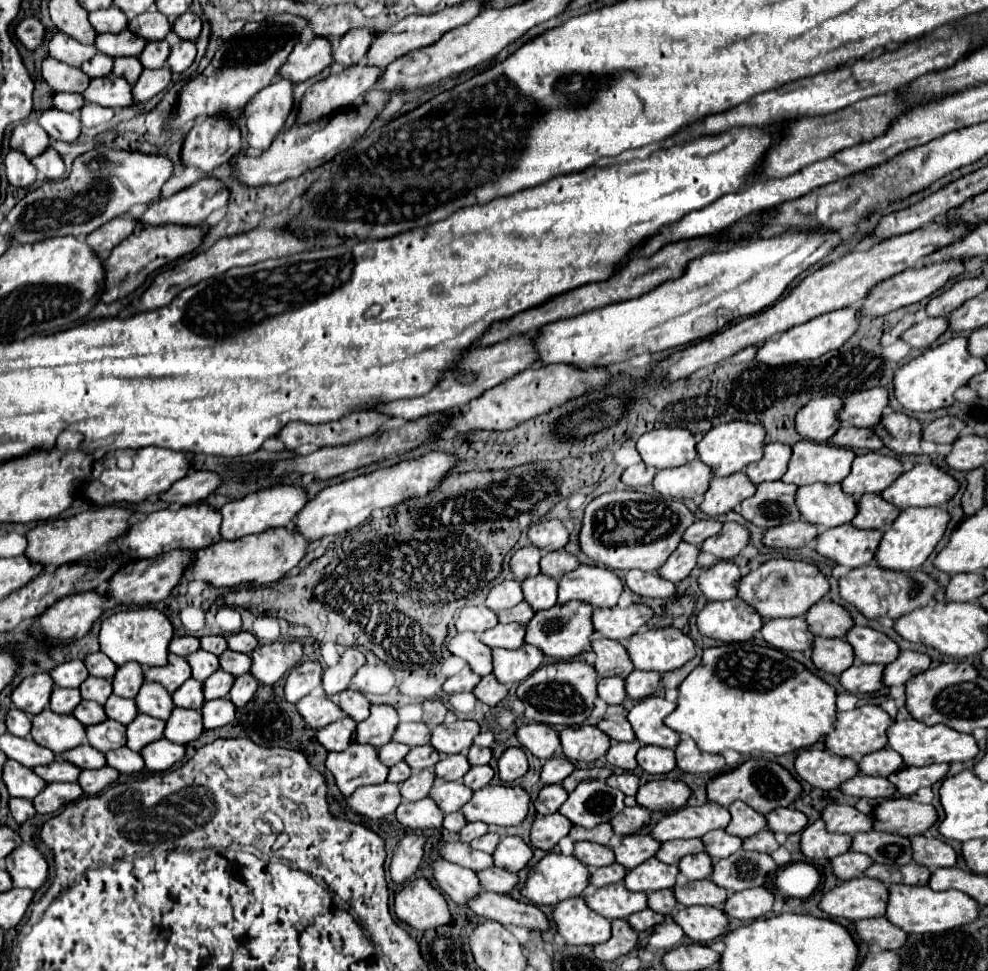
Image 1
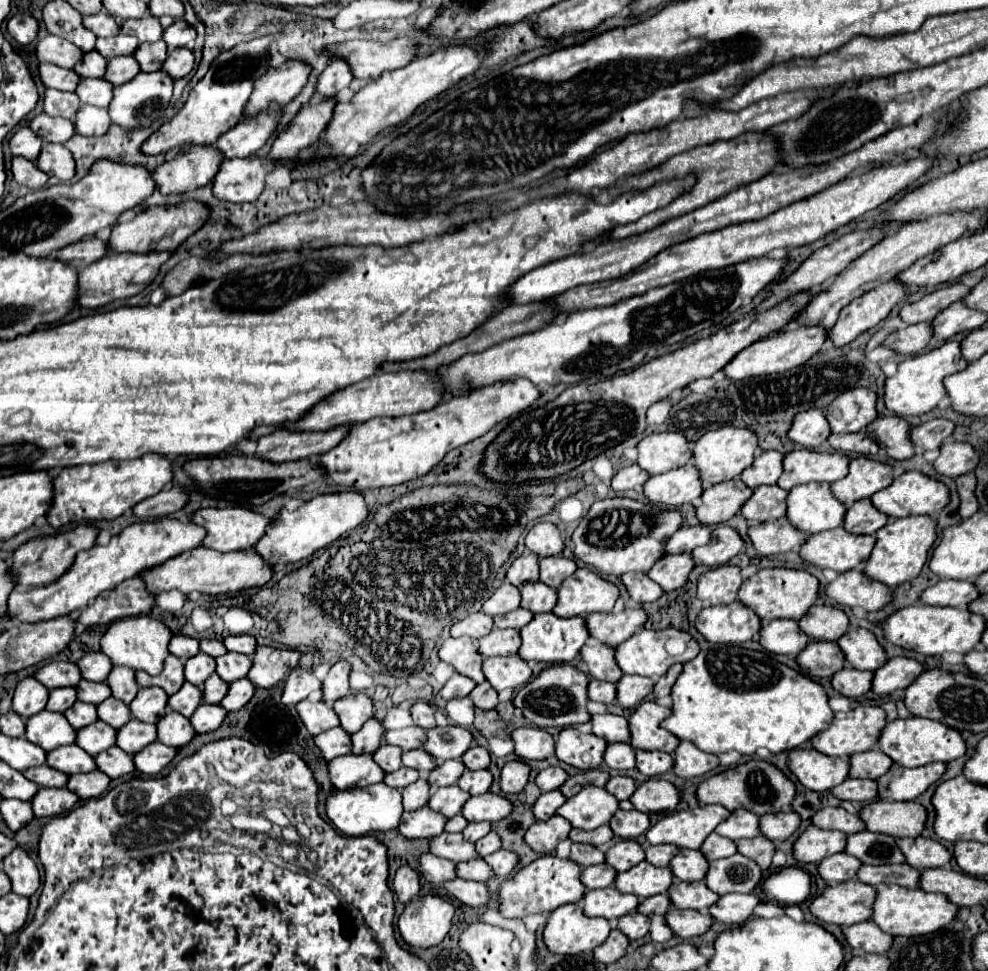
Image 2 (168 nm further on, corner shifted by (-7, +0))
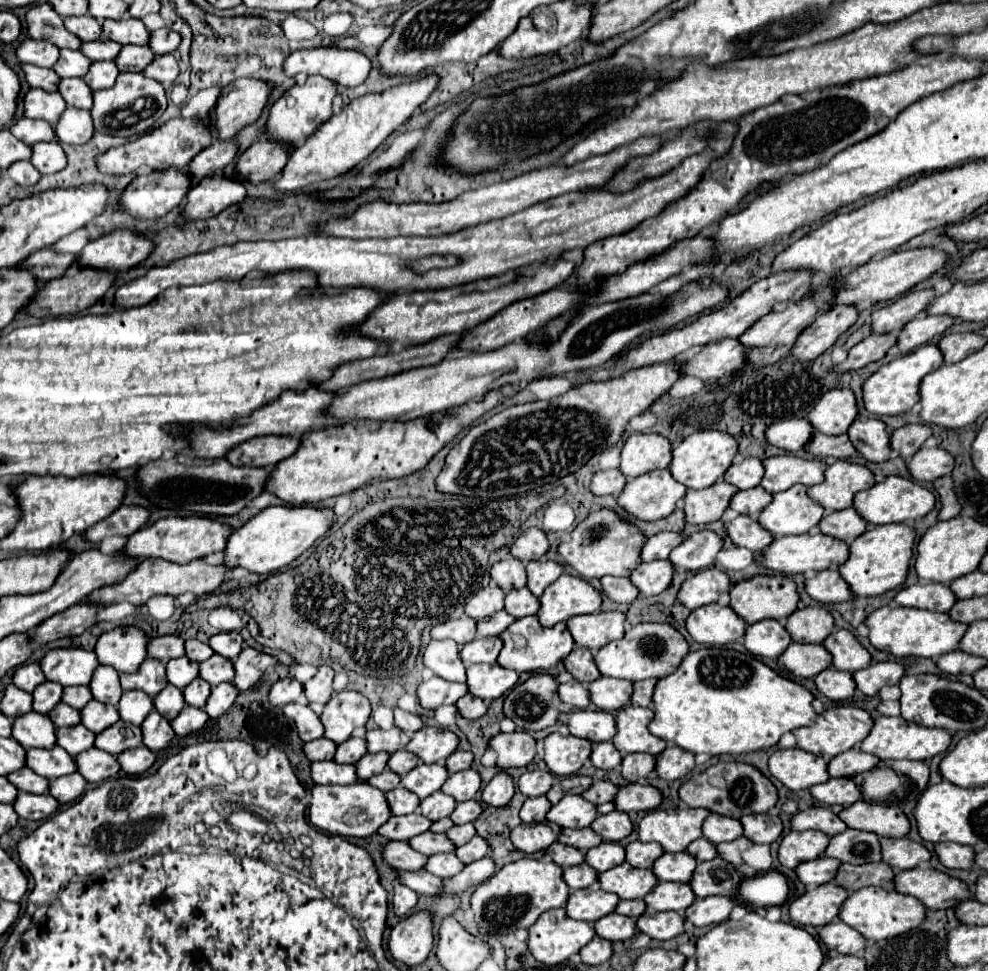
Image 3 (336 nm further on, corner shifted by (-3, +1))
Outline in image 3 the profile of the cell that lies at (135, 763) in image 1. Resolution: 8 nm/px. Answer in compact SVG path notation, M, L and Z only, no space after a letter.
M98 748L80 752L74 762L78 766L78 774L82 774L84 780L90 784L98 784L120 770L116 756L110 756L108 752L102 752Z

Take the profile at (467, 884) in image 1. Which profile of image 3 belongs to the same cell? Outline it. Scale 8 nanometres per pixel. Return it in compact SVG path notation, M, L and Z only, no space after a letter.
M386 842L382 848L382 858L394 870L420 870L424 868L428 856L422 856L408 842Z

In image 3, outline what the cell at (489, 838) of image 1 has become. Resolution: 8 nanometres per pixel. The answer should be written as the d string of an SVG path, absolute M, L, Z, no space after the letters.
M474 836L468 844L464 844L464 846L460 846L460 848L456 850L456 856L458 856L464 864L470 864L470 862L474 862L474 860L480 860L480 858L488 856L488 852L490 852L490 848L486 848L486 840L482 840L480 836Z

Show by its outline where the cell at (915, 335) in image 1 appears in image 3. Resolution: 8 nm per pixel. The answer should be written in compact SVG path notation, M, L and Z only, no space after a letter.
M870 334L860 344L848 350L848 358L842 364L836 364L834 372L850 372L860 370L870 362L876 362L886 356L886 352L896 344L896 336L874 336Z

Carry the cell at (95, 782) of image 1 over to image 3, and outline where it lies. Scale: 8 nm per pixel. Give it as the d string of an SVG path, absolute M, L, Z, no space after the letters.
M74 772L74 774L62 776L58 780L52 780L48 794L54 796L62 806L66 806L66 804L78 800L84 790L86 790L86 780L82 780L82 776L78 776Z

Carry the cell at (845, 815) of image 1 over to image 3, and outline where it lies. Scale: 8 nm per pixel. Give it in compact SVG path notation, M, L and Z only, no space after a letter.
M812 806L812 808L792 816L790 828L792 830L820 830L820 832L826 832L828 836L834 836L834 834L846 830L846 824L830 808Z

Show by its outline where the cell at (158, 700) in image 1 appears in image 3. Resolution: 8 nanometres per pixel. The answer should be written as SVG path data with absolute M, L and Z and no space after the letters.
M138 690L122 692L122 698L120 698L120 702L118 702L120 720L130 722L130 724L136 724L136 726L142 724L142 720L148 716L148 712L150 712L152 708L154 708L152 698L146 696L144 692L138 692Z

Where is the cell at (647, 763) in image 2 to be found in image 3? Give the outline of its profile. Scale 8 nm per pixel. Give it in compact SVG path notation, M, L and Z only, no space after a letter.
M626 754L622 758L622 778L628 782L640 782L654 770L654 756L650 754Z

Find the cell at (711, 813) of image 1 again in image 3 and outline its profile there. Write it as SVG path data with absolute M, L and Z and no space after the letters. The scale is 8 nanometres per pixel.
M706 808L650 810L638 824L640 842L658 842L664 852L682 852L686 844L702 838L702 822L710 812Z

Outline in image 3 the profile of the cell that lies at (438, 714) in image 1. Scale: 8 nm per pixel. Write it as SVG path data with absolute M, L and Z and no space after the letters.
M394 708L394 722L398 728L402 728L404 732L410 732L410 734L424 726L424 722L420 720L418 714L410 714L410 712L404 712L400 708Z

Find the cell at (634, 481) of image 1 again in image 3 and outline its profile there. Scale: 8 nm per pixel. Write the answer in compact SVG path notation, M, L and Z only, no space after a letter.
M618 468L616 470L598 470L598 472L594 472L588 490L596 496L606 496L606 494L618 496L618 492L622 492L624 484L626 484L626 478L622 476L622 472L618 472Z

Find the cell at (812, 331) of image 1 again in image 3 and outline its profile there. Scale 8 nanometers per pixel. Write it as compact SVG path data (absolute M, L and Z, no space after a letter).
M724 338L702 346L688 358L676 358L682 376L696 376L704 382L730 376L744 364L744 348L738 338Z

